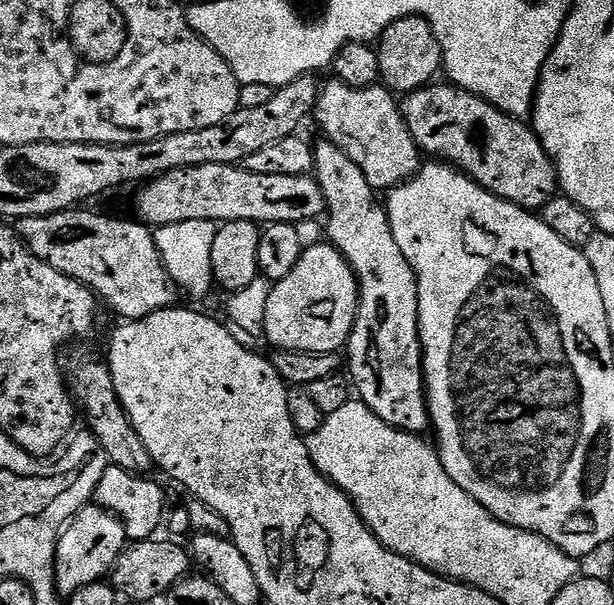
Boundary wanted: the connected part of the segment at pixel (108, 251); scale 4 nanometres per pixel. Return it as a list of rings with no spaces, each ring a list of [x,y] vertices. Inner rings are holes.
[[[76,206],[48,216],[24,216],[18,221],[17,235],[41,262],[90,288],[124,321],[172,307],[177,289],[157,250],[154,231],[134,219],[114,220],[85,209]]]

